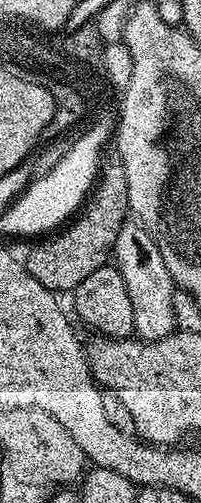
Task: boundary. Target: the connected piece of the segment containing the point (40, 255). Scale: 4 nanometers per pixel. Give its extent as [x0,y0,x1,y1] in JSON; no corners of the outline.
[25,156,129,292]

